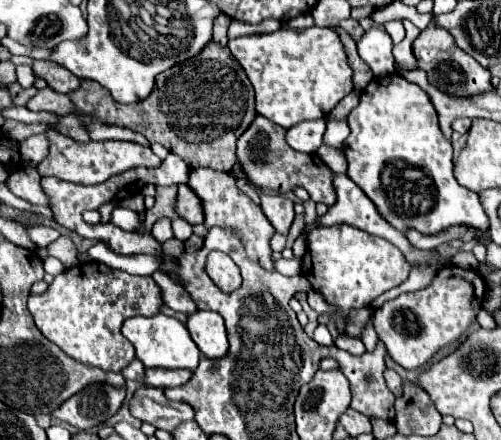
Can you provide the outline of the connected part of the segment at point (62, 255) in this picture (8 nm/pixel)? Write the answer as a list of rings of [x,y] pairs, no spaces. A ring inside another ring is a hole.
[[[61,236],[59,240],[55,240],[55,242],[49,246],[49,256],[59,258],[59,260],[61,260],[63,264],[67,264],[67,266],[79,264],[79,260],[77,260],[77,248],[75,248],[75,244],[71,242],[71,238],[67,238],[67,236]]]

